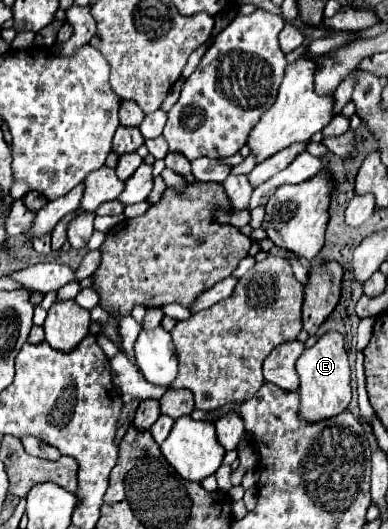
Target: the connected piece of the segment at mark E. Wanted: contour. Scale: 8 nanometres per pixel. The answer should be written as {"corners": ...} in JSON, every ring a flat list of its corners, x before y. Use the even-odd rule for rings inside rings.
{"corners":[[338,332,324,334,312,348,306,348,296,362,296,374,300,378,300,420,314,424,344,412,350,404,350,364,344,350,344,338]]}

